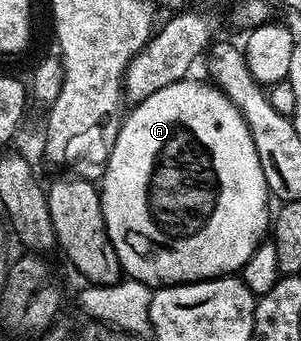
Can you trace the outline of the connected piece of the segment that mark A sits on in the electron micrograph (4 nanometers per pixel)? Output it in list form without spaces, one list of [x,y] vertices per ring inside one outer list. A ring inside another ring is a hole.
[[[186,76],[180,81],[167,84],[142,102],[132,107],[133,111],[124,115],[121,130],[109,153],[108,162],[104,163],[105,179],[99,182],[101,195],[101,211],[107,224],[107,232],[111,236],[111,244],[121,261],[122,271],[130,279],[150,284],[180,284],[182,282],[204,282],[207,278],[220,278],[240,271],[242,266],[253,255],[255,248],[261,244],[267,225],[271,220],[269,202],[271,195],[269,185],[263,176],[263,164],[259,164],[259,152],[255,152],[255,140],[251,138],[249,126],[245,123],[245,116],[226,94],[208,81],[196,82],[193,76]]]

